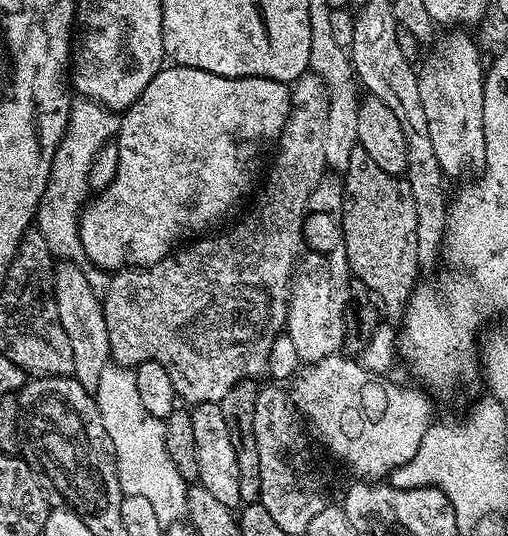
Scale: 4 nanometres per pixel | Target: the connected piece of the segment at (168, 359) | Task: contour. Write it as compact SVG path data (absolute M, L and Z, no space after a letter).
M311 72L303 74L302 77L297 78L295 82L291 83L290 89L292 91L292 107L288 113L288 119L286 124L280 130L280 137L275 143L276 146L276 159L272 162L272 167L268 170L268 179L264 182L264 191L261 192L260 198L264 203L249 216L245 222L240 222L237 224L233 230L228 230L225 234L220 234L217 238L208 238L212 236L200 236L195 240L189 241L187 244L181 245L179 248L172 251L171 254L167 254L160 262L155 262L152 266L134 266L131 268L125 268L123 270L115 271L107 279L106 289L102 294L102 301L104 303L104 315L106 316L106 332L110 332L110 352L112 353L112 362L118 366L127 366L129 368L135 368L141 366L143 362L157 362L162 364L162 368L166 368L166 372L170 372L170 380L174 380L174 388L176 389L177 399L183 400L184 398L188 401L188 404L195 404L198 402L220 402L222 396L226 396L226 392L230 392L230 388L234 388L237 384L245 380L256 380L259 379L259 374L262 375L267 371L268 368L268 357L270 356L270 348L274 344L276 335L285 333L286 323L288 320L288 292L290 289L290 283L292 281L292 276L294 271L298 266L298 259L301 257L302 251L305 249L304 245L304 218L308 215L308 201L310 200L310 192L314 192L314 188L317 184L326 176L326 167L324 161L326 160L326 152L322 148L322 140L326 140L326 112L328 111L328 92L324 88L324 80L319 78L317 74Z

